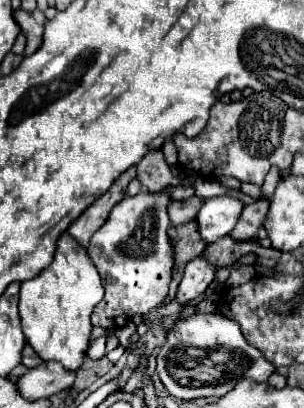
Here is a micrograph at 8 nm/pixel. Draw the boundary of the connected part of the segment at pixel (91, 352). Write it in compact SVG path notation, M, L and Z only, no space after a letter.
M101 336L92 341L88 348L87 355L93 360L98 360L104 357L107 354L105 350L106 341L106 336Z

